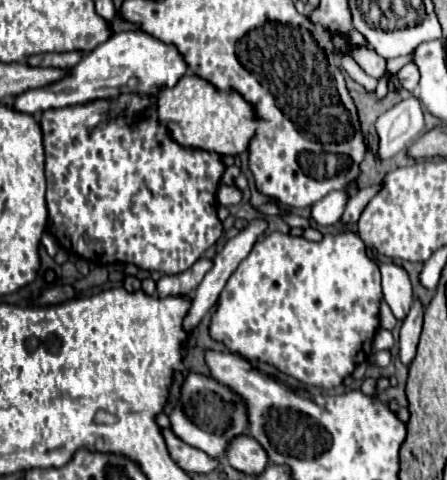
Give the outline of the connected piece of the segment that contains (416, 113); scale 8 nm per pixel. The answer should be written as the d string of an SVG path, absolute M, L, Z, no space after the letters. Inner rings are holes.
M410 96L390 110L386 110L376 120L378 150L380 160L388 160L400 150L404 150L412 140L416 140L424 130L424 104L420 98Z

